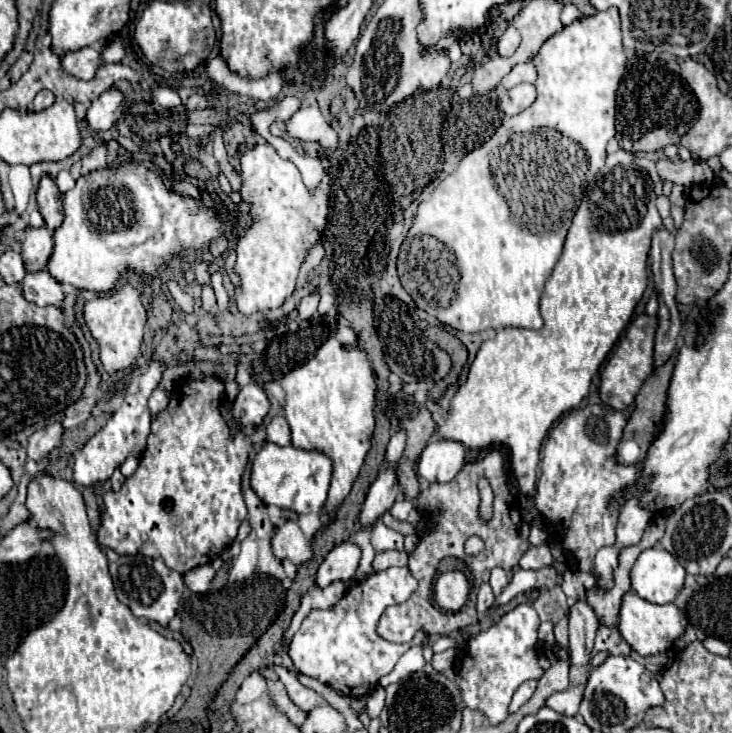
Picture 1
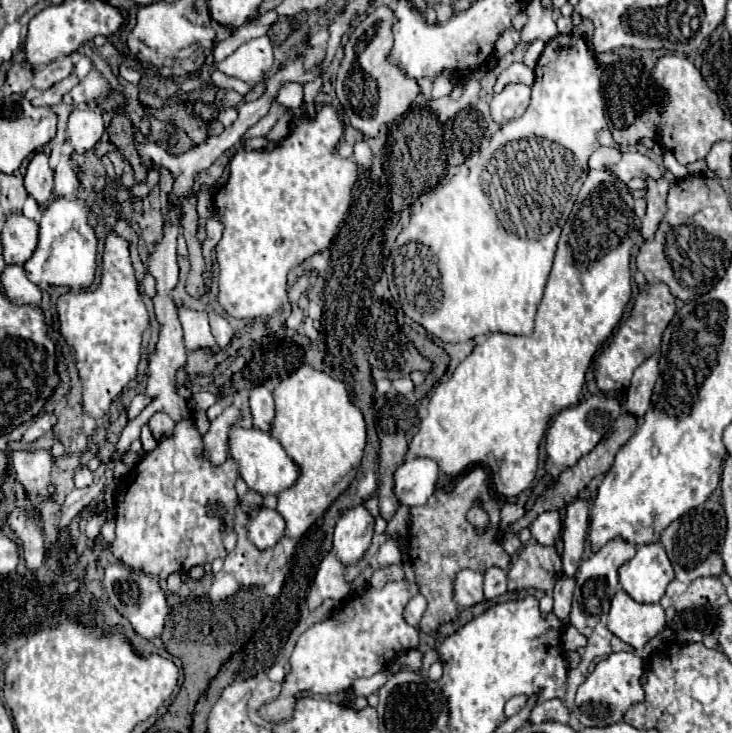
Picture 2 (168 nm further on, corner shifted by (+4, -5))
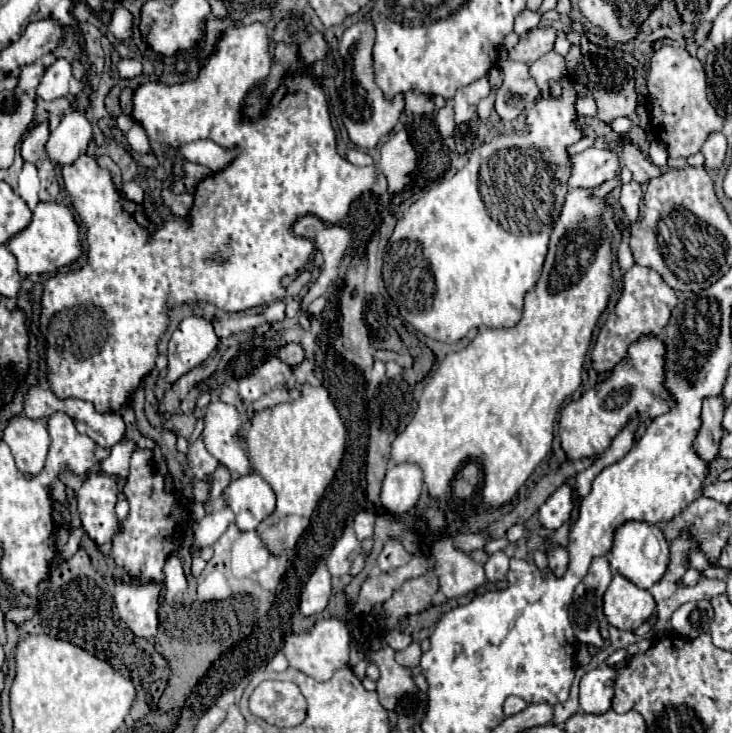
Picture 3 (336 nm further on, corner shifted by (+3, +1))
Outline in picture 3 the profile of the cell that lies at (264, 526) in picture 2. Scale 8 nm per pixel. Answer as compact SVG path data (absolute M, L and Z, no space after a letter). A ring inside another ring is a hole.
M255 470L231 480L223 498L235 512L239 530L255 530L275 510L275 494Z

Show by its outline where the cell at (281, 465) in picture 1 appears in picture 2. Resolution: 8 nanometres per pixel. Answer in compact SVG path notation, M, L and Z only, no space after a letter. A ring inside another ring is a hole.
M232 426L230 430L230 456L238 462L240 468L240 478L246 482L246 486L262 496L272 494L278 496L278 492L292 488L300 476L300 468L298 464L294 464L294 460L284 452L282 444L278 444L278 440L274 440L270 434L258 430L258 428L242 428L242 426Z

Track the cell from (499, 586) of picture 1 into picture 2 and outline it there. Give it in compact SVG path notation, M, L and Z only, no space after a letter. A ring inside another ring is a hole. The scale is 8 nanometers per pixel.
M488 568L484 572L484 594L488 600L494 600L506 592L506 574L500 568Z

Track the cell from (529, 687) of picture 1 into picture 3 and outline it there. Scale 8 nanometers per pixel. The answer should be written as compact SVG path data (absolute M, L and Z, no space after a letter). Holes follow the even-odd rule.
M509 696L509 698L505 700L505 704L503 704L505 716L513 716L513 714L525 710L525 708L527 708L527 702L525 702L523 698L517 698L517 696Z

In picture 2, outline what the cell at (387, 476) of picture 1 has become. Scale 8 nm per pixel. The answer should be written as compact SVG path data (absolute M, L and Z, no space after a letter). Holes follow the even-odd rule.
M364 504L348 510L336 524L334 544L338 558L348 566L362 560L374 536L374 516Z

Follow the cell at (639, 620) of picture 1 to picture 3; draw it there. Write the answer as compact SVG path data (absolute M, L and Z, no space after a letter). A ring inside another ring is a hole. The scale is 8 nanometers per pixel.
M613 574L603 596L603 614L611 626L619 630L635 630L651 618L653 608L655 600L647 590L637 588L621 574Z

